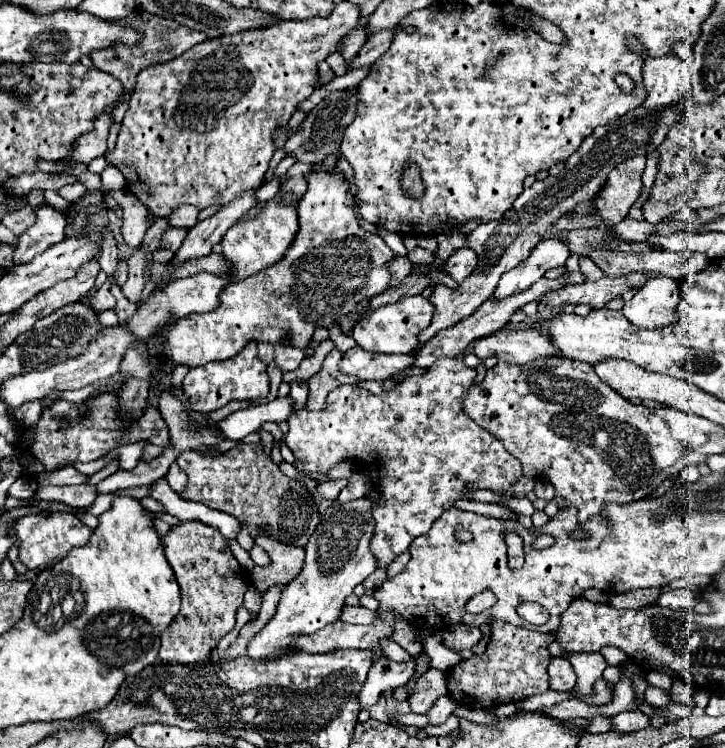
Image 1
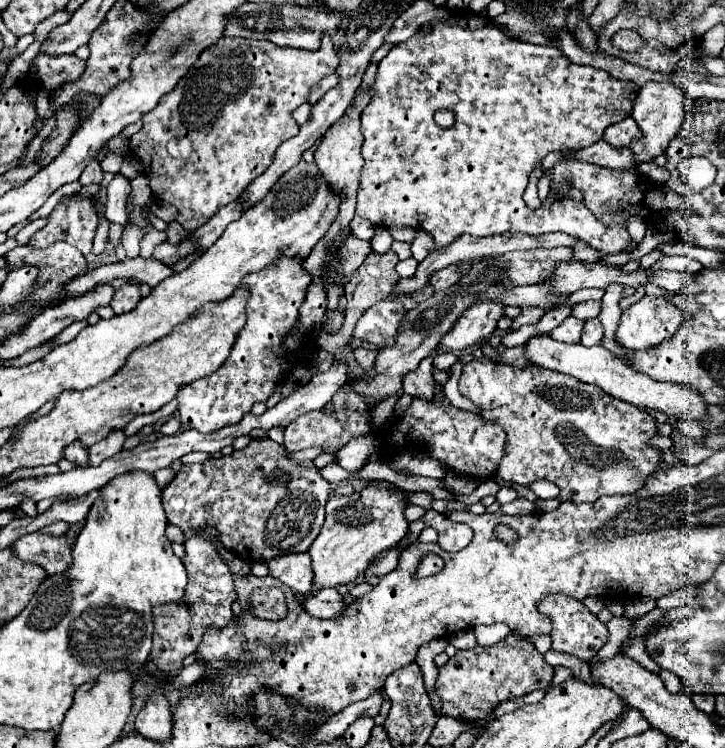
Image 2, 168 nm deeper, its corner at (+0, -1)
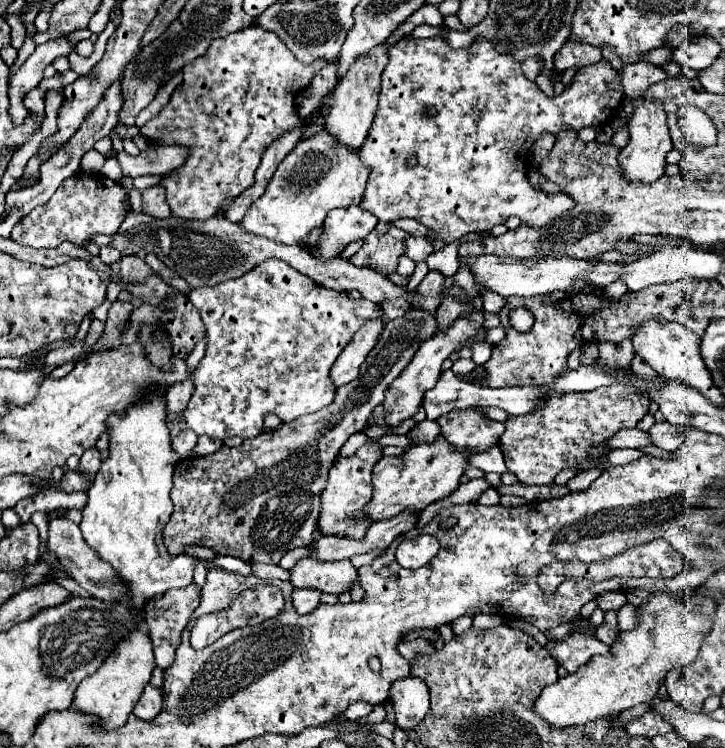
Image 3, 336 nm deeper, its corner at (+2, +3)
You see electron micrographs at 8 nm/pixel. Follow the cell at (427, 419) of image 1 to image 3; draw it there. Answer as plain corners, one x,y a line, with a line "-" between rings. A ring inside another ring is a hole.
479,409
451,411
441,415
437,423
447,443
471,453
489,451
499,443
499,435
505,431
503,423
485,417

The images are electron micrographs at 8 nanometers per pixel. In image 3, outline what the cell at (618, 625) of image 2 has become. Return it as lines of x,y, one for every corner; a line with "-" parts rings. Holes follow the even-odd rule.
627,603
627,605
623,605
623,607
616,612
619,630
629,631
637,626
637,609
639,609
639,607
-
631,625
633,625
633,627
631,627

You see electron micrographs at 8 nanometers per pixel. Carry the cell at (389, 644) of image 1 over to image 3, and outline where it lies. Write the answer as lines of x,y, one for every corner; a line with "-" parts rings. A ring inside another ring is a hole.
407,675
391,685
389,699
395,711
395,727
413,731
429,713
429,691
419,677

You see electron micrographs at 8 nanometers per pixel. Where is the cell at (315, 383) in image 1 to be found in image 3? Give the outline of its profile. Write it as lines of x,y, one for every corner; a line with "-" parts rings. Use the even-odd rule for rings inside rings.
371,231
365,239
365,245
349,259
355,267
367,267
389,275
397,271
397,259
403,255
403,243
393,239
389,233
379,235

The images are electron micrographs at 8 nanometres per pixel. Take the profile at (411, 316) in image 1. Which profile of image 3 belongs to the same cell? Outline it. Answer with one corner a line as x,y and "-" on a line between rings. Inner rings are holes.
267,259
259,267
247,271
239,279
219,283
215,287
199,287
189,293
189,301
199,309
207,329
205,357
193,371
193,395
183,411
185,425
197,435
227,439
227,437
257,437
263,429
263,415
275,413
289,423
301,415
313,413
329,405
335,397
335,387
329,379
329,369
337,355
351,341
363,323
381,315
379,305
367,299
347,299
339,291
317,287
313,279
295,271
281,259

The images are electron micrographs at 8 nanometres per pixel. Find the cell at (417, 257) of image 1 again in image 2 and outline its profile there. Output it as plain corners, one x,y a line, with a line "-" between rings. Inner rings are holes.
413,257
397,263
397,273
399,273
399,277
403,277
403,279
413,277
413,275
415,275
415,271
417,271
417,261
415,261

